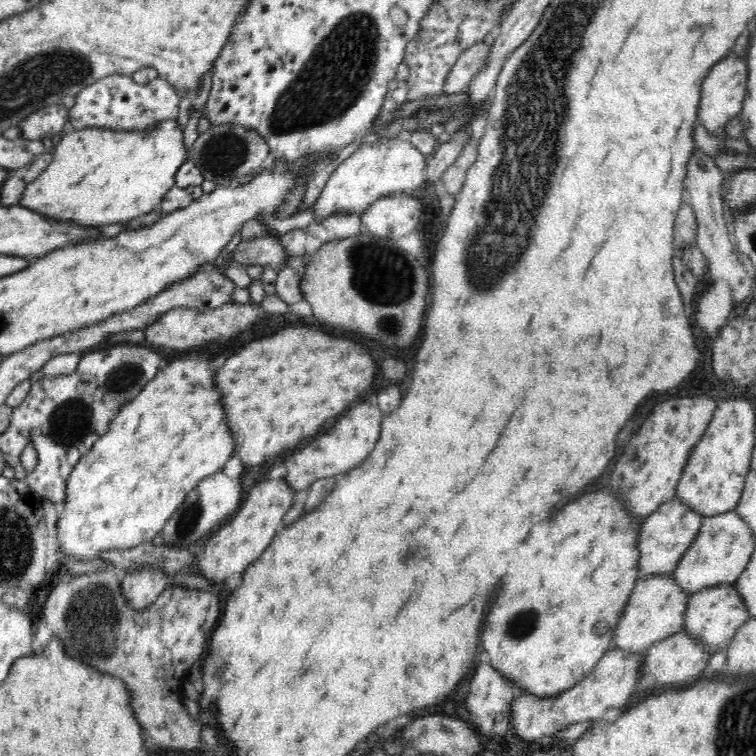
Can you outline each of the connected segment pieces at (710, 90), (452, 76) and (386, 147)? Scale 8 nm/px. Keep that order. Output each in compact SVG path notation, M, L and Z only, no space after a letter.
M734 50L726 58L722 58L720 62L712 65L706 78L704 78L698 116L708 129L708 132L712 133L716 138L726 138L727 136L725 136L723 130L727 122L731 118L739 116L742 103L747 96L747 78L748 65L745 54L738 54Z
M482 42L478 43L460 54L456 64L447 72L446 82L442 93L454 95L467 88L472 82L472 77L482 69L485 69L490 56L490 46Z
M379 137L375 142L362 144L330 174L314 204L314 221L334 213L360 216L377 198L405 190L412 192L424 186L427 160L427 156L414 148L407 137Z

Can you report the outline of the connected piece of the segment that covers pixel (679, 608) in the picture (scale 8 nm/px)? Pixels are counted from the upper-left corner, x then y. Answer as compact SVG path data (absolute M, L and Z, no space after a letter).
M672 574L640 576L614 630L612 647L627 653L644 653L652 644L682 631L688 598L688 593L680 588Z

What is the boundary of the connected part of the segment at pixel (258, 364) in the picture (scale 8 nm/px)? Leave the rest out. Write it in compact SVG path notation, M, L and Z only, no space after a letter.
M292 326L276 332L270 338L254 340L234 356L230 356L216 374L216 384L224 396L228 426L236 436L234 454L240 456L243 466L262 466L264 462L294 448L300 440L318 434L322 424L342 414L356 396L362 396L374 382L378 372L368 346L362 340L328 336L307 326Z

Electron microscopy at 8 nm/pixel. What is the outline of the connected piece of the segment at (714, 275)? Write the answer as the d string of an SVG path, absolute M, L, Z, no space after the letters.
M696 150L692 154L692 158L688 160L683 186L690 194L691 207L696 217L695 244L704 253L709 265L710 278L713 281L718 279L726 281L730 285L733 303L742 303L748 296L754 294L755 284L752 282L752 271L748 265L739 264L739 260L737 260L737 256L733 252L732 233L724 211L723 178L724 173L718 167L715 158L704 154L702 150Z

